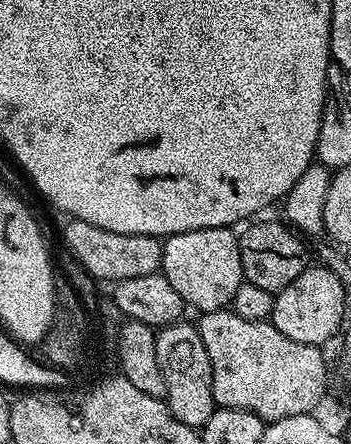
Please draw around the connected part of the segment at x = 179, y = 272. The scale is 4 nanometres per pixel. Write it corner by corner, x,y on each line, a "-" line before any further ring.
204,228
187,230
164,237
161,245
162,276
175,286
179,298
198,313
228,309
235,298
235,290
243,283
241,241
233,228

